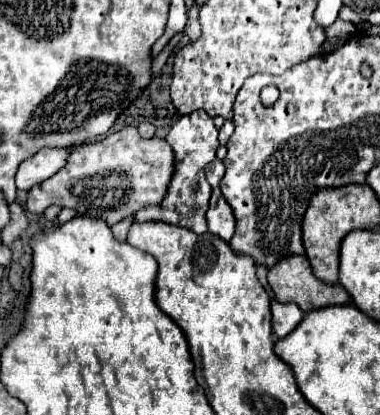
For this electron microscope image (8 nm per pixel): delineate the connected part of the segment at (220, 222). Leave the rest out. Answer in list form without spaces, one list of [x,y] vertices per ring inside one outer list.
[[[220,187],[212,189],[210,209],[206,213],[206,219],[208,219],[208,229],[212,233],[222,237],[224,241],[232,239],[232,235],[234,235],[234,215],[232,215],[230,205],[224,201]]]

